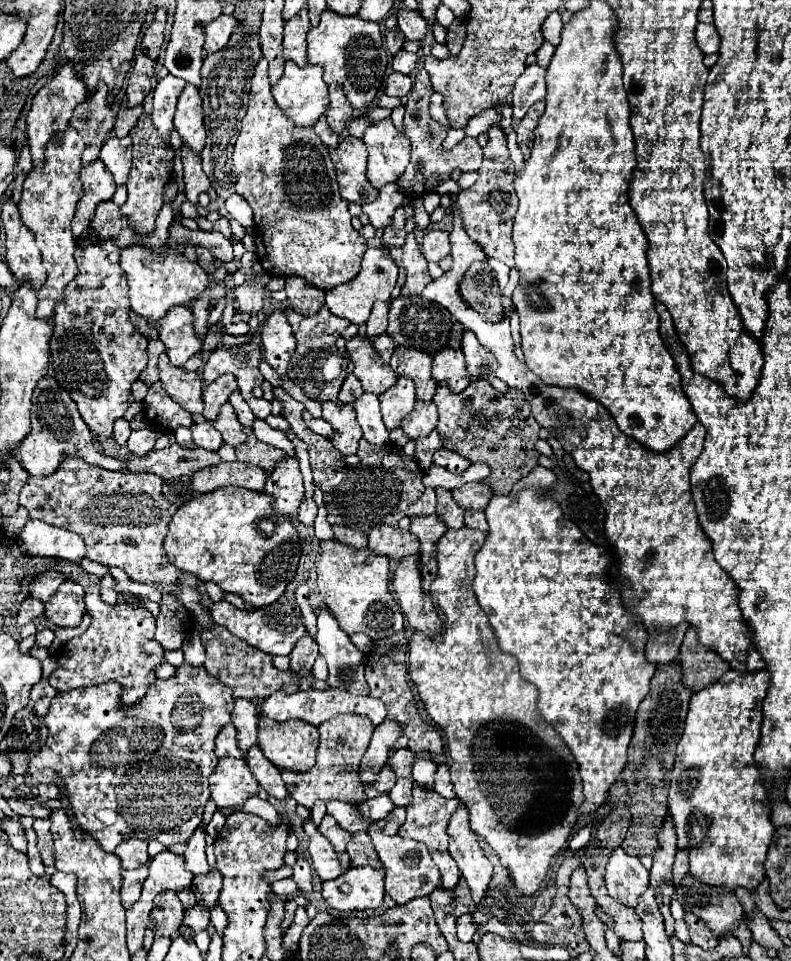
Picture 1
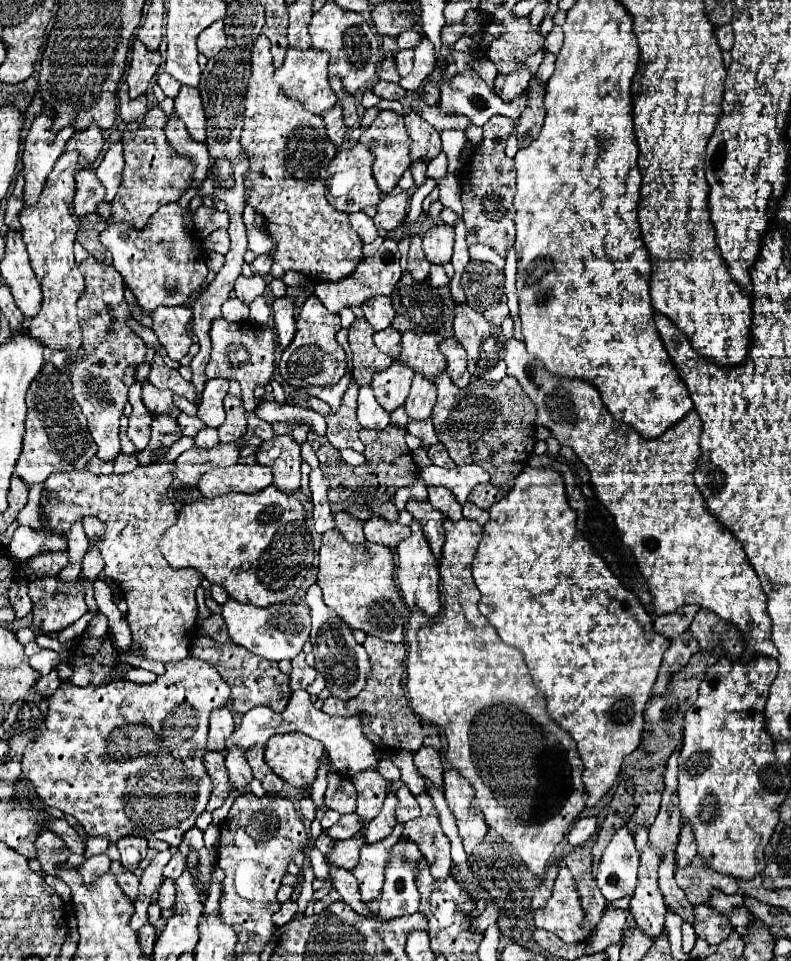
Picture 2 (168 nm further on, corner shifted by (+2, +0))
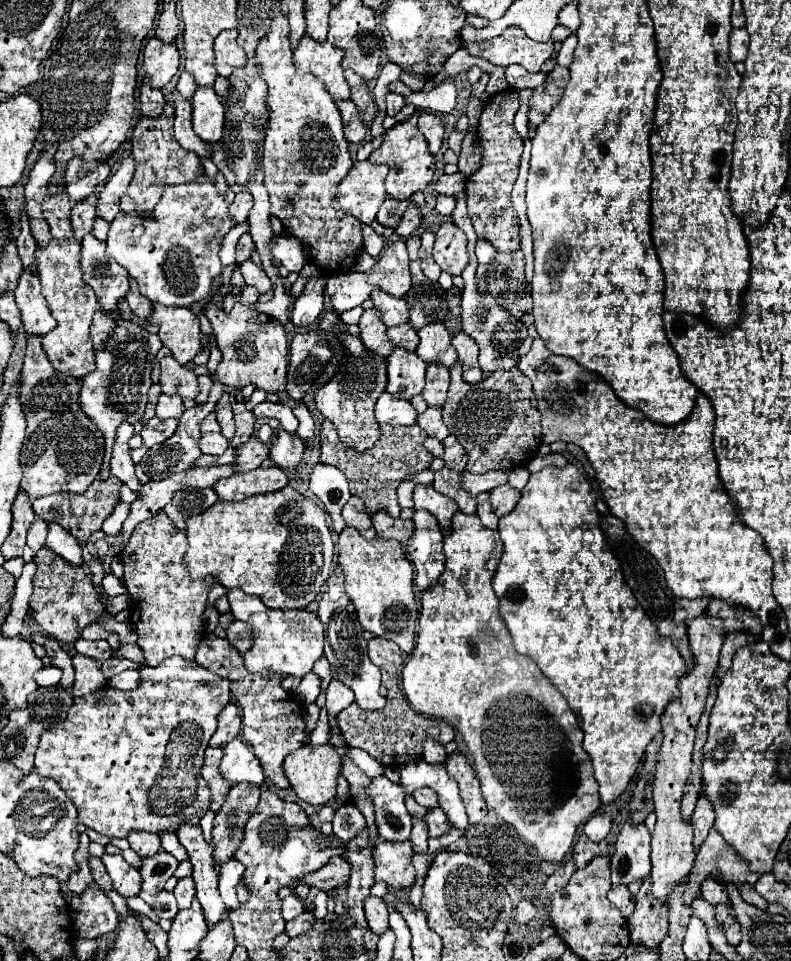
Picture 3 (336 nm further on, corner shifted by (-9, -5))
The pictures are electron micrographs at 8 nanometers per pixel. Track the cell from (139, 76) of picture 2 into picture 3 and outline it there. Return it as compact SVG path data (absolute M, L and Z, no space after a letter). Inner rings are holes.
M150 38L144 46L142 70L150 80L152 88L164 88L180 66L180 52L174 44L162 44L156 38Z

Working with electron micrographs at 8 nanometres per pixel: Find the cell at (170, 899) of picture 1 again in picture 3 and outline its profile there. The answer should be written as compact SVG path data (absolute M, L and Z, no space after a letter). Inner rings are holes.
M192 876L180 878L176 888L174 888L174 896L178 900L178 908L188 908L196 896L196 886L192 882Z

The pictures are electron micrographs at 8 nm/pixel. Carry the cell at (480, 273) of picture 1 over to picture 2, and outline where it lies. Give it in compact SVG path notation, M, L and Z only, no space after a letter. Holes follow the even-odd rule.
M469 263L463 279L461 279L465 297L467 297L467 305L471 309L475 309L477 313L481 313L489 323L493 325L501 325L505 317L509 317L509 309L507 309L507 301L503 305L503 295L505 295L505 275L501 269L489 269L487 263Z

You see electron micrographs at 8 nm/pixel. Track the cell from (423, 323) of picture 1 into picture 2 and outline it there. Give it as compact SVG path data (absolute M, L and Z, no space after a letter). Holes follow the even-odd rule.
M403 273L397 281L393 293L395 319L393 327L401 333L439 333L443 323L443 303L441 295L427 285L427 281L417 283L411 273Z

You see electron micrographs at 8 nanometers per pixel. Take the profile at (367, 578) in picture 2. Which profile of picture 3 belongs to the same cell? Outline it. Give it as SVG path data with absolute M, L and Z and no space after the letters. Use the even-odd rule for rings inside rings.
M344 528L338 536L338 566L344 572L344 588L346 594L350 598L350 602L356 608L360 626L368 632L372 632L374 636L382 636L388 638L392 642L396 642L402 650L412 652L414 650L414 642L416 642L416 624L418 624L418 606L414 600L414 590L412 590L412 582L414 582L414 566L408 560L408 556L402 550L402 544L396 540L382 540L382 538L374 538L372 542L360 538L356 528Z

